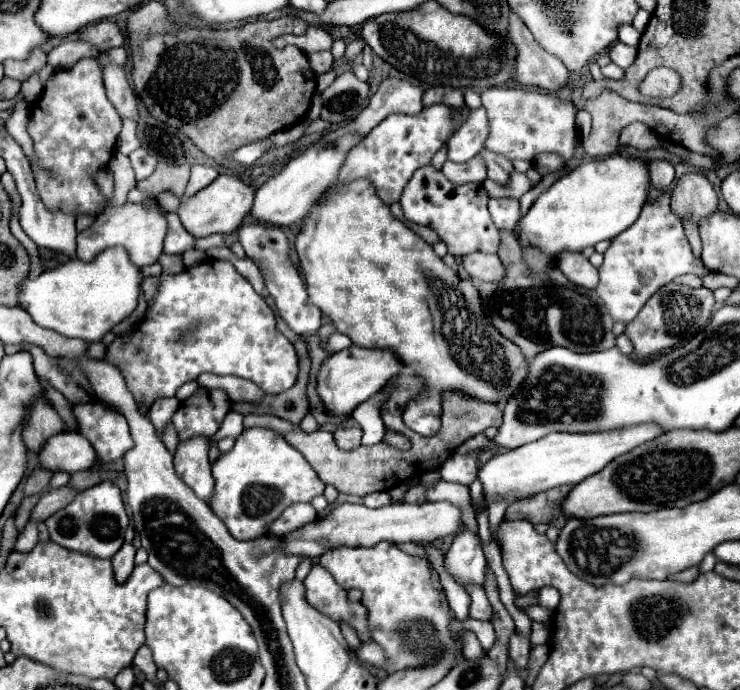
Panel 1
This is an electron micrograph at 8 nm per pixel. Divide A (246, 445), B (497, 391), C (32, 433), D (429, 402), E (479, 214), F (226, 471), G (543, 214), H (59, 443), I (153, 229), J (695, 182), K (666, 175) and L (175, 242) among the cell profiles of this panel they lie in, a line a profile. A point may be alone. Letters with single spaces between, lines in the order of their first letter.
A F
B D
C
E
G
H
I
J
K
L

